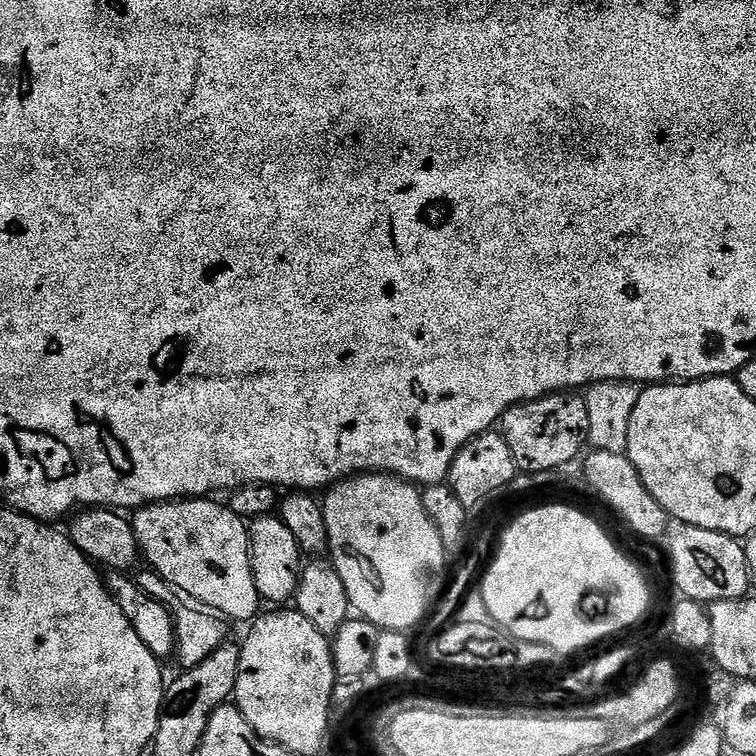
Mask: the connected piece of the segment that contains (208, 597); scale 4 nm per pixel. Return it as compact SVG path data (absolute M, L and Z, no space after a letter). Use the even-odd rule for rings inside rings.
M185 498L145 504L135 513L132 529L136 531L143 557L145 554L162 579L193 596L188 597L193 601L201 600L205 609L215 610L233 621L244 620L262 604L252 573L250 528L234 515L231 507L224 505L223 508L214 501L212 498Z

